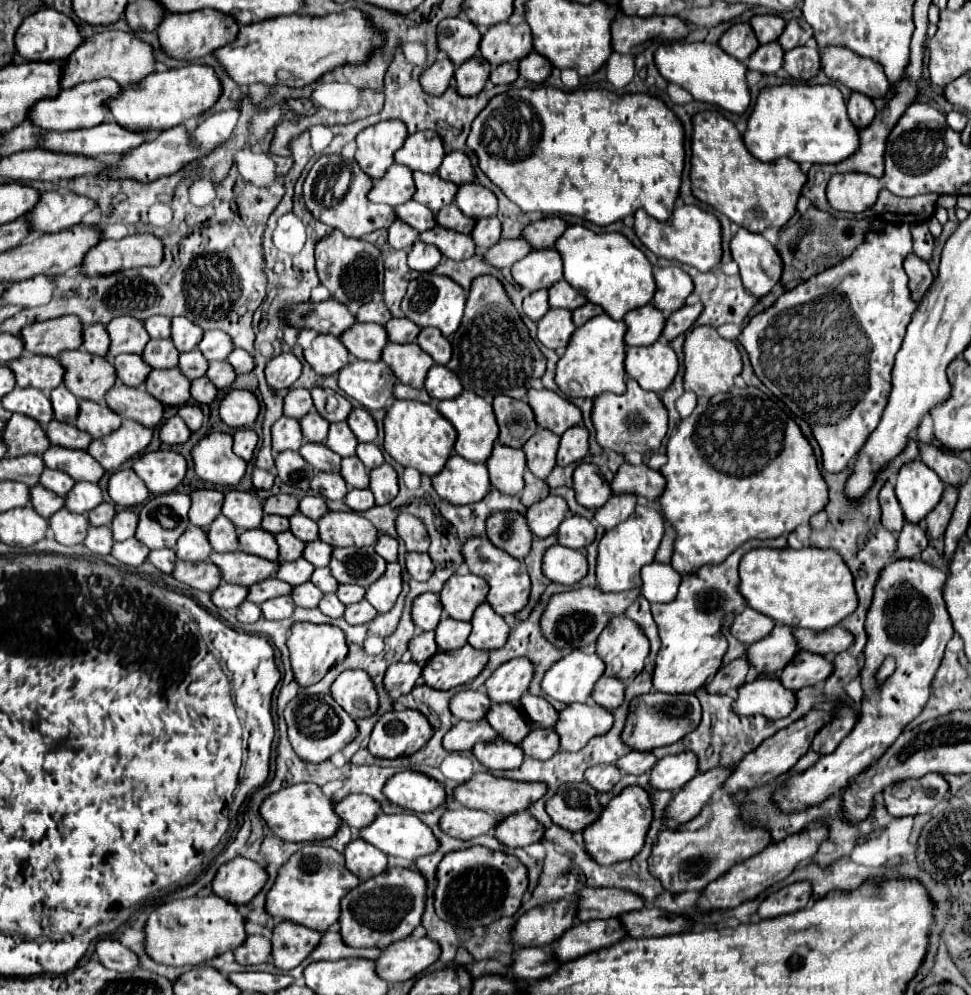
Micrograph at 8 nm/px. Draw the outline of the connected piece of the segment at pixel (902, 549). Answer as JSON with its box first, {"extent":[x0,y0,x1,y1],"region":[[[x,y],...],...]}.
{"extent":[896,522,928,558],"region":[[[924,522],[920,524],[904,524],[902,532],[898,534],[898,550],[896,556],[898,558],[918,558],[920,552],[924,550],[924,546],[928,546],[928,534],[926,534],[926,526]]]}

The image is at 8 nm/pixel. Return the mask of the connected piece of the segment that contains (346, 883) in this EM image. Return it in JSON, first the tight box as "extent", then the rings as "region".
{"extent":[266,844,360,932],"region":[[[310,844],[294,854],[288,864],[284,864],[284,870],[278,872],[276,884],[266,896],[266,910],[274,916],[274,920],[290,920],[306,928],[326,932],[336,926],[340,918],[342,898],[358,884],[360,878],[344,866],[344,854],[334,848]]]}

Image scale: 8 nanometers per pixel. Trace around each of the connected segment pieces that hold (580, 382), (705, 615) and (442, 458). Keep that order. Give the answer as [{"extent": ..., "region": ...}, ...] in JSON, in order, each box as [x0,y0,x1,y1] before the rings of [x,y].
[{"extent":[556,314,628,398],"region":[[[608,314],[590,318],[584,326],[576,328],[564,356],[558,360],[556,366],[556,384],[568,398],[572,396],[596,398],[604,392],[622,394],[626,390],[626,368],[624,368],[626,330],[628,326],[624,322],[612,320]]]},{"extent":[652,538,786,694],"region":[[[774,538],[768,542],[746,542],[740,550],[734,550],[720,566],[704,564],[696,572],[682,574],[678,596],[666,604],[652,604],[652,618],[658,624],[662,648],[654,668],[654,688],[668,694],[696,692],[712,678],[728,650],[728,642],[722,636],[722,620],[726,614],[736,614],[746,606],[744,596],[738,590],[738,564],[742,556],[754,548],[786,548],[786,538]]]},{"extent":[384,400,456,476],"region":[[[394,400],[384,418],[384,448],[402,466],[416,468],[426,476],[438,474],[452,456],[456,430],[454,426],[430,404],[412,400]]]}]

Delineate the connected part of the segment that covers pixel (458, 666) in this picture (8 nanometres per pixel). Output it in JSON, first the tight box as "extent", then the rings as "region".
{"extent":[422,644,488,690],"region":[[[466,644],[454,652],[436,652],[424,666],[422,678],[434,690],[452,690],[478,678],[486,664],[488,652]]]}

